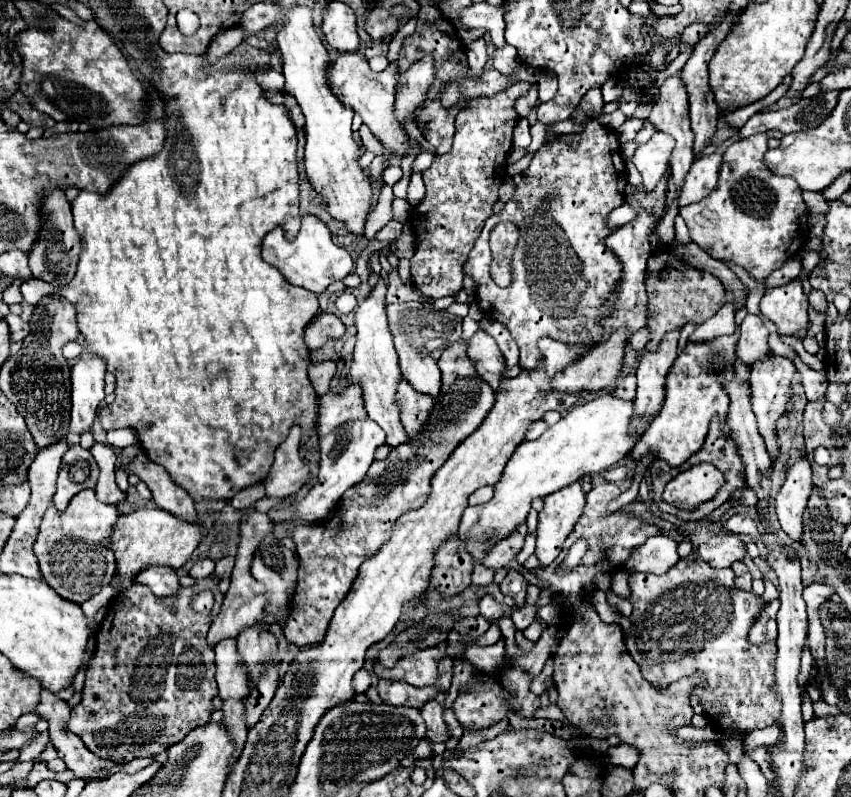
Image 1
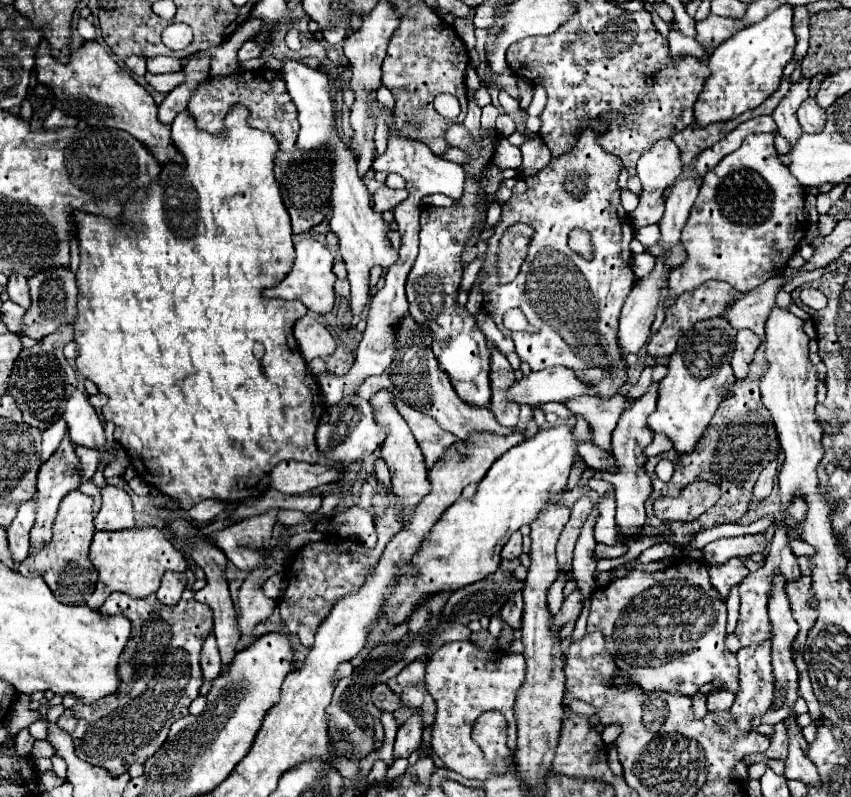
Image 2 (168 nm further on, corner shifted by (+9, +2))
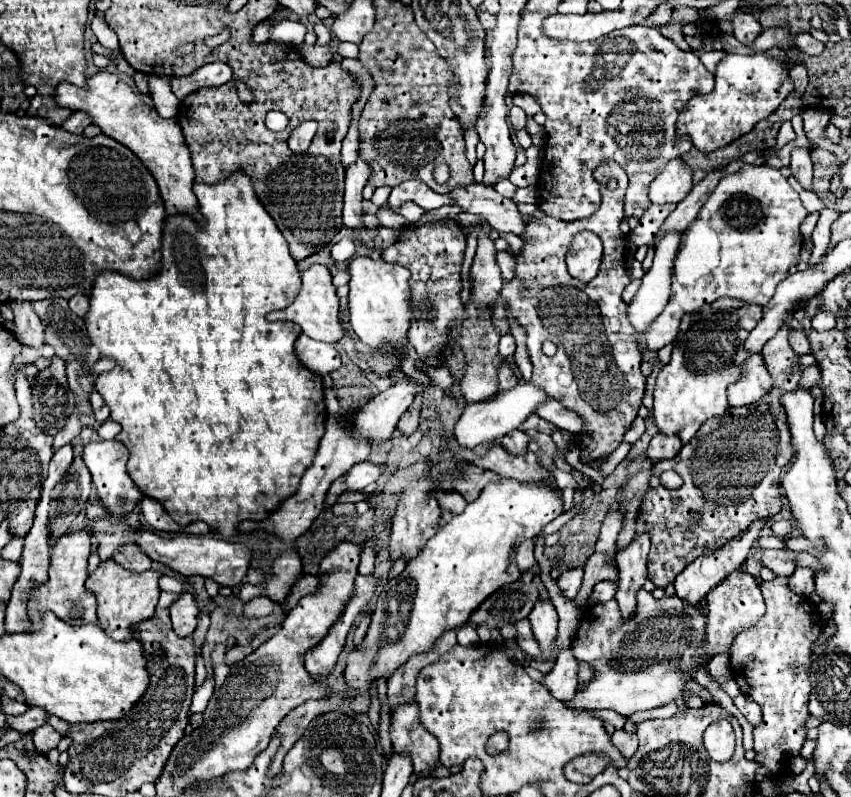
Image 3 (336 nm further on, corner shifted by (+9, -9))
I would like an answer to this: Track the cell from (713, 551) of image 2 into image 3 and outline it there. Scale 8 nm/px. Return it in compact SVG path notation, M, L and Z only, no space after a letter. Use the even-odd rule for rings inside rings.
M764 550L764 566L768 566L776 576L792 576L796 570L798 554L792 550Z

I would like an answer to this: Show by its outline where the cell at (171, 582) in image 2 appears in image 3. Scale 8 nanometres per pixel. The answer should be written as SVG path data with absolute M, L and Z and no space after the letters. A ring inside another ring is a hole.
M184 592L172 606L170 606L170 616L172 616L172 628L176 636L190 636L194 634L198 626L198 606L196 600L190 592Z

